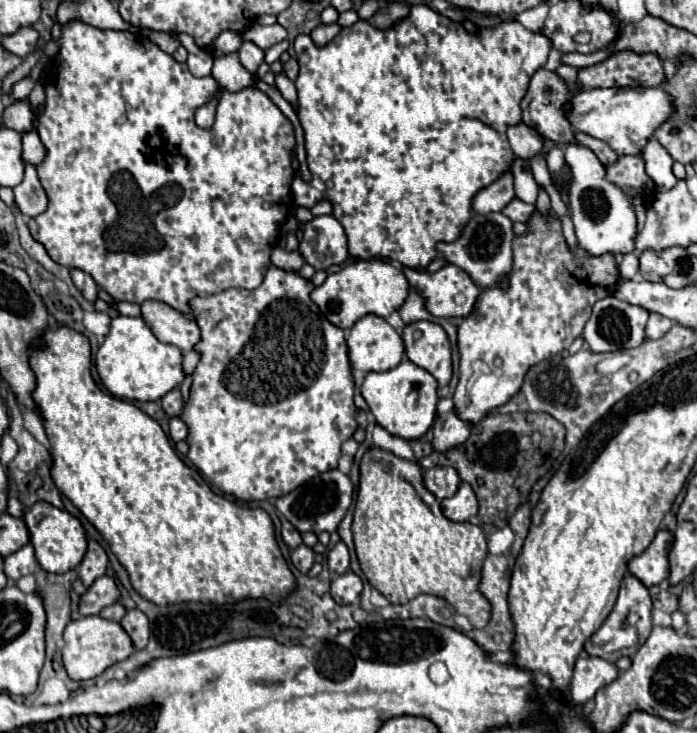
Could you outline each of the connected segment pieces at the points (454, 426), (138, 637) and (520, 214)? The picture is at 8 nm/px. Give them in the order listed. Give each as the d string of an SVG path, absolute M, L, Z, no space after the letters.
M455 411L443 413L437 417L433 429L431 429L431 447L437 453L445 453L453 447L459 447L467 441L471 433L471 425L461 421Z
M131 609L125 613L125 617L121 619L123 629L127 631L127 635L133 639L135 649L143 649L149 641L149 619L143 611L139 609Z
M517 197L503 209L503 215L507 215L511 221L523 221L527 223L527 219L531 219L531 211L535 211L535 205L527 205L523 201L519 201Z

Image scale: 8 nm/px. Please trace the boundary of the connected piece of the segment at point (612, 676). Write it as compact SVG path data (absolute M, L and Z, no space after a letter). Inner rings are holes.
M579 657L575 663L573 679L571 679L571 699L575 705L589 703L595 693L605 687L607 683L613 683L617 679L619 671L613 663L599 659L599 657Z

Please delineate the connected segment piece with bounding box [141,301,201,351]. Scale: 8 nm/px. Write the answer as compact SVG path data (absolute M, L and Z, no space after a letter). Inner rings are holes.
M145 301L141 305L141 311L143 319L153 329L159 341L177 345L181 347L181 351L191 351L199 343L201 339L199 325L183 317L179 311L171 309L169 305L157 301Z

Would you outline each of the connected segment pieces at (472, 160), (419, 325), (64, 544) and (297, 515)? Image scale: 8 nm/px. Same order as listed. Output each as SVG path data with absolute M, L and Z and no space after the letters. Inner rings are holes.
M413 5L407 19L397 23L395 27L381 31L371 27L367 21L357 21L351 27L343 27L341 33L327 43L325 47L315 47L309 35L299 35L295 39L295 51L299 61L299 77L295 79L297 87L297 117L301 121L305 133L305 151L307 151L307 165L311 171L311 181L293 179L291 191L293 199L299 207L313 207L319 201L329 201L333 205L333 217L345 227L347 243L349 243L349 257L351 259L371 259L375 255L387 257L391 261L401 263L403 267L423 271L435 257L437 257L437 243L453 243L459 239L463 227L471 219L471 205L477 191L491 185L499 179L505 171L509 171L515 153L507 143L507 127L521 121L521 99L527 93L531 75L545 65L549 53L549 39L541 33L531 33L519 21L507 21L493 29L487 29L473 35L465 31L461 23L455 23L427 5Z
M415 321L403 329L405 355L409 361L429 371L439 387L451 379L451 343L445 329L431 321Z
M39 501L23 515L23 519L31 533L31 545L35 547L35 557L45 571L67 573L81 563L81 559L87 551L87 537L85 537L85 529L81 525L81 521L77 517L73 517L65 509L57 509L45 501Z
M339 469L327 471L323 475L317 475L313 479L313 487L311 483L305 483L301 487L297 487L295 491L277 497L275 499L275 507L281 511L281 515L301 533L313 531L313 533L321 533L321 531L335 531L339 521L343 519L343 515L347 513L349 505L351 505L351 497L353 497L353 485L349 481L349 477L345 473L341 473ZM313 509L313 515L311 515Z

